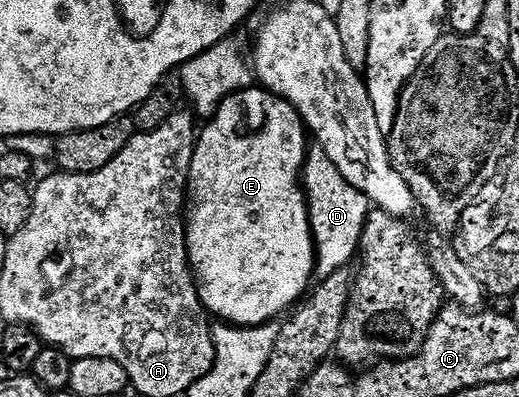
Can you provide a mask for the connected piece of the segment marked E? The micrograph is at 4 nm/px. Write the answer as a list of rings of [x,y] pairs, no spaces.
[[[264,87],[243,89],[221,102],[216,113],[204,122],[205,129],[203,125],[197,135],[197,146],[193,148],[193,162],[189,172],[191,196],[187,201],[187,228],[185,230],[185,243],[189,246],[189,264],[195,274],[197,288],[206,310],[214,318],[222,317],[225,321],[234,321],[232,324],[237,327],[264,325],[277,319],[273,317],[279,316],[284,309],[292,310],[306,296],[305,288],[308,287],[309,280],[315,277],[315,242],[303,188],[303,170],[307,160],[307,152],[305,153],[307,125],[304,120],[301,122],[301,116],[302,114],[294,109],[290,101],[286,101],[284,97]]]

